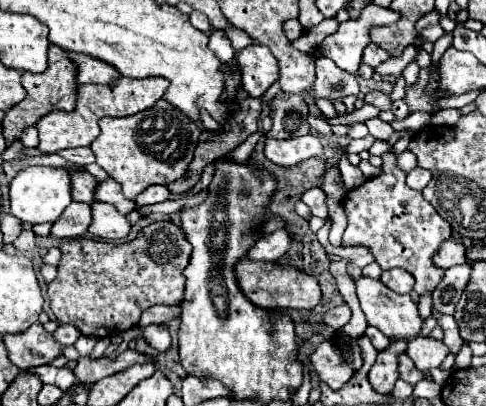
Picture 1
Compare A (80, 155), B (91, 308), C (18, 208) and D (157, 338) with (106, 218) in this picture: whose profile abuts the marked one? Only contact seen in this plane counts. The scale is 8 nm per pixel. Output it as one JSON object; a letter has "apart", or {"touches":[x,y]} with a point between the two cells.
{"A":"apart","B":{"touches":[116,239]},"C":"apart","D":"apart"}

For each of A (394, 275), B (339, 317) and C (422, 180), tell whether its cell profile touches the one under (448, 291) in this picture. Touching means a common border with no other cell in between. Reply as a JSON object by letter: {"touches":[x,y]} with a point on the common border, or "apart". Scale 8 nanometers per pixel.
{"A":"apart","B":"apart","C":"apart"}

